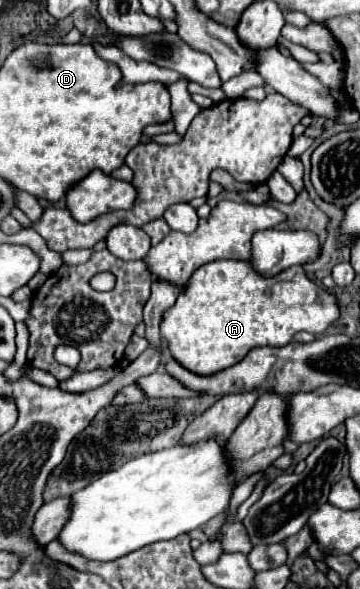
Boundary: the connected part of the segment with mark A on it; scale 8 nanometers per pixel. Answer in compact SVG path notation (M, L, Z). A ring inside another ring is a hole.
M212 261L192 273L176 303L164 313L160 333L168 341L170 355L176 361L192 373L212 375L242 361L250 349L264 345L288 345L298 331L320 335L338 319L338 315L336 297L328 289L310 281L300 265L294 265L274 277L262 277L250 261Z

